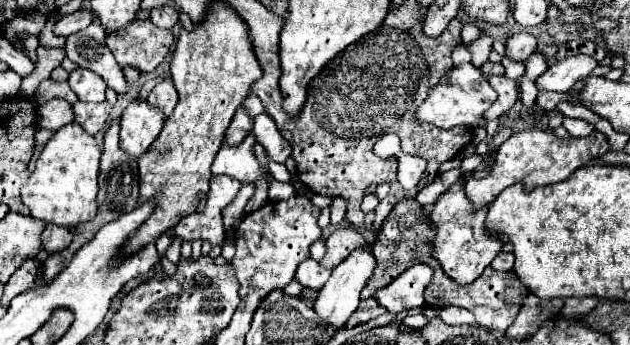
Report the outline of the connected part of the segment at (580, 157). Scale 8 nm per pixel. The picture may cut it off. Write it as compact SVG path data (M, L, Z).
M539 128L517 132L499 146L495 166L483 178L469 176L469 180L465 184L465 194L471 200L473 210L481 210L481 208L493 204L493 200L505 188L509 188L513 184L523 184L525 192L531 192L537 186L555 184L555 182L565 180L567 176L571 176L579 166L603 156L608 151L610 151L608 139L596 130L593 131L593 134L585 136L585 138L573 138L571 136L567 140L559 138L553 132L539 130Z

